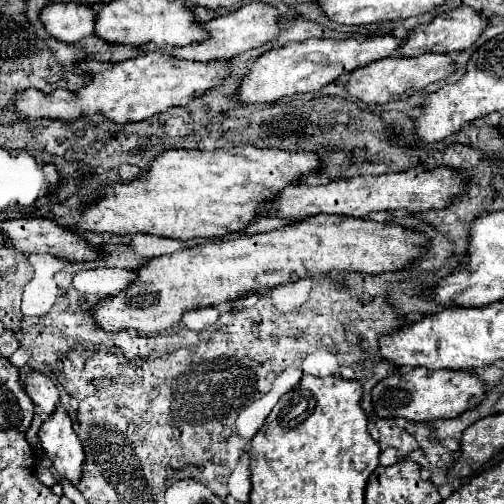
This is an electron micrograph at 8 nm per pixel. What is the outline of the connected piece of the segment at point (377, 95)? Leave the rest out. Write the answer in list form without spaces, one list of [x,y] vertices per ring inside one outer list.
[[[422,54],[422,56],[416,56],[416,58],[390,56],[390,58],[376,60],[368,66],[362,66],[362,68],[356,68],[354,72],[350,72],[348,80],[346,80],[346,92],[350,96],[362,100],[368,106],[388,104],[388,102],[394,102],[394,100],[408,98],[412,92],[422,90],[428,84],[442,80],[450,72],[454,72],[454,66],[452,66],[452,60],[446,54]]]

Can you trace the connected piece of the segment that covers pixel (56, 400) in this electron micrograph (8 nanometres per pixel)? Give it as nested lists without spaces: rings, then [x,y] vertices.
[[[30,372],[30,378],[26,380],[26,384],[28,384],[28,396],[32,398],[32,402],[50,416],[60,404],[60,392],[54,386],[54,382],[40,372]]]

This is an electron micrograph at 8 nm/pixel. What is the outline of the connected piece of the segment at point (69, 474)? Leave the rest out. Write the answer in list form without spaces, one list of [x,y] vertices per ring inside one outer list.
[[[58,406],[58,412],[54,412],[54,416],[50,416],[42,424],[40,442],[42,442],[46,456],[52,462],[52,468],[60,474],[60,478],[76,486],[82,478],[84,450],[62,406]]]

